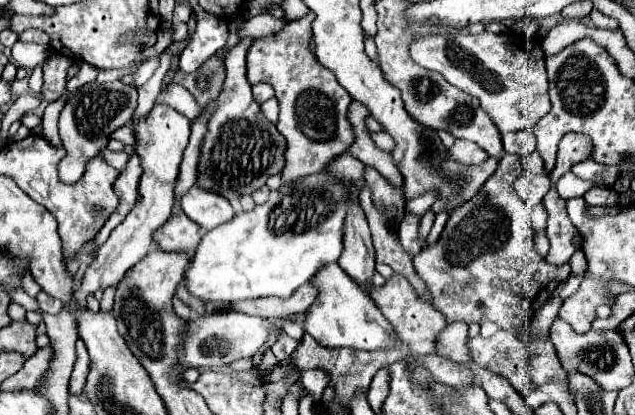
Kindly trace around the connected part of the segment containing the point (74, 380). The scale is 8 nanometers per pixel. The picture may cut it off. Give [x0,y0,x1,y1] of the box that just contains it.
[69,338,90,395]

